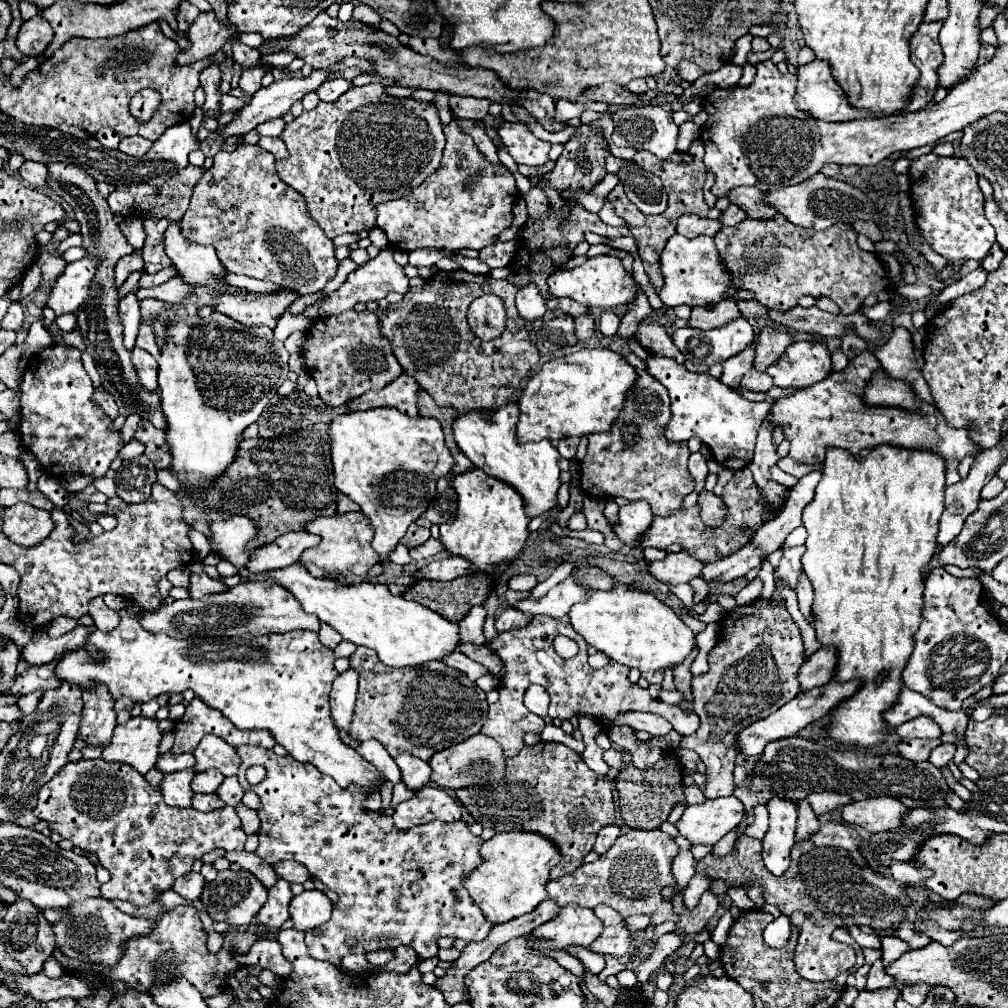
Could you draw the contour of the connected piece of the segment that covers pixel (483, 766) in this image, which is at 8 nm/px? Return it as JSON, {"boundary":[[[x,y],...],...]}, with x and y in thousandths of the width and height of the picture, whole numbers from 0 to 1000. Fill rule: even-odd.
{"boundary":[[[477,726],[447,742],[432,746],[426,758],[430,762],[428,774],[434,780],[445,782],[445,784],[455,784],[455,782],[465,782],[465,780],[475,780],[475,778],[493,778],[501,770],[499,742],[495,742],[495,736],[487,734],[487,730],[479,730]]]}

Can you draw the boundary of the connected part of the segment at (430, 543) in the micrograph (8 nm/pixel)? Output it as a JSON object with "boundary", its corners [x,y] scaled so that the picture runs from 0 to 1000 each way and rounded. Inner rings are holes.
{"boundary":[[[426,534],[422,540],[406,546],[406,550],[408,550],[410,556],[420,556],[420,554],[432,552],[436,548],[439,548],[439,540],[438,540],[438,536],[432,536],[432,534]]]}

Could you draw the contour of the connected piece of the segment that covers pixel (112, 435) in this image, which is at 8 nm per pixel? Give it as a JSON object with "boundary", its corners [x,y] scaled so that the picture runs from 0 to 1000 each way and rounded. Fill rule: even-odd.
{"boundary":[[[53,341],[35,351],[27,363],[21,377],[19,433],[23,442],[57,474],[64,470],[102,474],[124,438],[120,427],[114,427],[112,419],[106,417],[102,407],[92,399],[94,385],[82,365],[80,349]],[[55,460],[61,460],[61,464],[49,464]]]}

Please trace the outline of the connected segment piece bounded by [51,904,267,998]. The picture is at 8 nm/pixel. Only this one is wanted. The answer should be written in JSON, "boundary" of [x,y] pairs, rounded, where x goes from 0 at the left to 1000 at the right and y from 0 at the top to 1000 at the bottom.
{"boundary":[[[186,897],[186,899],[178,899],[178,901],[162,907],[160,911],[156,911],[154,921],[146,929],[140,929],[140,931],[136,929],[134,933],[126,933],[126,937],[122,938],[122,948],[118,950],[118,954],[114,958],[70,952],[70,950],[63,948],[63,944],[59,944],[57,940],[51,946],[51,950],[55,950],[61,956],[61,960],[66,964],[82,962],[82,964],[96,968],[102,974],[122,972],[122,976],[126,976],[126,980],[132,980],[136,984],[146,984],[146,980],[150,980],[150,976],[154,976],[154,972],[158,972],[158,976],[162,976],[162,972],[174,972],[174,968],[182,968],[205,990],[205,988],[215,988],[217,984],[221,984],[225,980],[227,966],[231,966],[237,960],[237,952],[233,952],[233,944],[245,944],[245,940],[249,940],[249,937],[253,933],[259,933],[261,927],[265,927],[261,917],[249,917],[245,921],[245,925],[227,923],[227,925],[219,927],[221,929],[219,942],[211,946],[205,942],[207,927],[201,921],[197,903],[191,897]]]}

